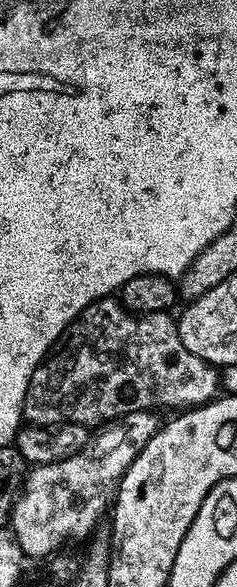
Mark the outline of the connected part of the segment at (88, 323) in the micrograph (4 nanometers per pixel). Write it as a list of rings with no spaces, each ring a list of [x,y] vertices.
[[[107,298],[97,300],[89,304],[79,316],[77,316],[69,328],[66,329],[60,343],[47,355],[40,366],[32,374],[32,382],[28,382],[28,394],[24,398],[22,414],[25,423],[39,428],[49,428],[55,424],[85,424],[87,426],[105,426],[111,422],[121,421],[132,412],[144,412],[147,410],[159,410],[158,408],[174,408],[170,410],[189,410],[197,408],[200,404],[208,404],[215,399],[220,392],[220,372],[217,367],[192,354],[192,350],[182,347],[180,334],[178,333],[178,321],[170,312],[147,312],[142,315],[130,312],[117,299]]]

